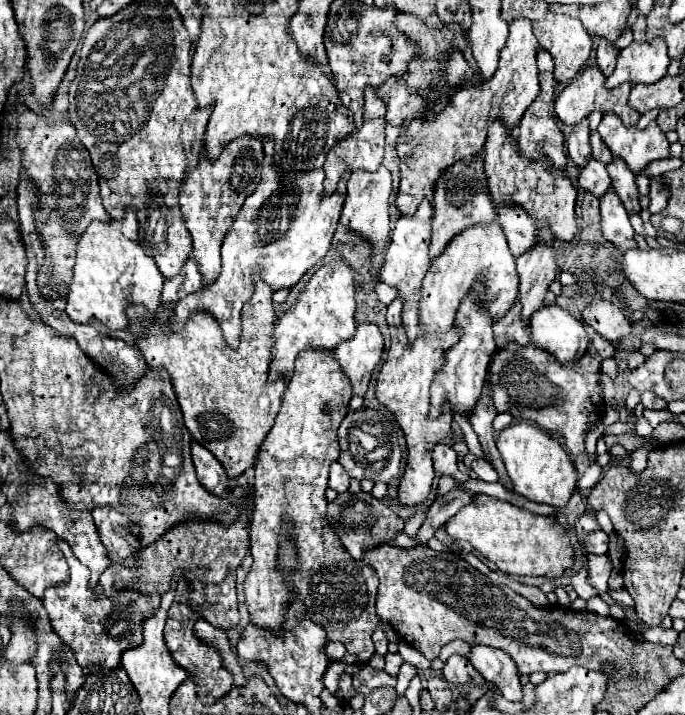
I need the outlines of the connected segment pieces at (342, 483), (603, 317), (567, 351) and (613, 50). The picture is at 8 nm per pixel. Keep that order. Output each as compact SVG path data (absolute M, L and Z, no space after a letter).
M333 463L329 469L329 487L335 491L347 491L349 489L349 475L341 467L341 463Z
M593 299L581 313L581 319L589 323L607 341L619 341L631 333L631 323L617 303L609 299Z
M559 305L541 307L531 315L531 341L561 363L577 361L589 345L583 321Z
M607 39L599 41L599 47L597 47L597 65L601 65L601 71L603 71L605 77L609 77L613 73L613 67L617 63L617 55L619 55L619 49L615 47L615 43L611 43Z

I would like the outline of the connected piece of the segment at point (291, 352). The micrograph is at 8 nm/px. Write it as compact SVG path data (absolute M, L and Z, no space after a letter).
M347 261L331 263L319 267L301 291L297 303L289 307L275 323L275 343L273 361L269 365L269 381L279 379L293 371L293 363L299 351L305 347L325 347L335 349L337 343L351 339L355 331L355 271Z

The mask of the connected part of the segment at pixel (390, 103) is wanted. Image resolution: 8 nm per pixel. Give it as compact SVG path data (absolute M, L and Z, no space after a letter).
M405 75L387 79L381 87L377 87L377 95L387 103L387 121L391 125L403 125L413 117L423 117L425 101L415 95L405 83Z

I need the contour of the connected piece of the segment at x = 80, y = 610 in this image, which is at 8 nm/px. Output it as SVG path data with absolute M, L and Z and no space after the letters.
M61 539L55 543L69 563L69 579L47 589L43 595L43 607L49 613L53 631L57 631L57 635L69 643L69 647L75 651L77 663L87 673L91 673L93 667L115 669L115 665L121 661L121 651L141 643L141 623L157 611L159 593L149 595L135 589L121 589L113 597L99 597L97 587L89 585L89 569L79 563L69 543Z

